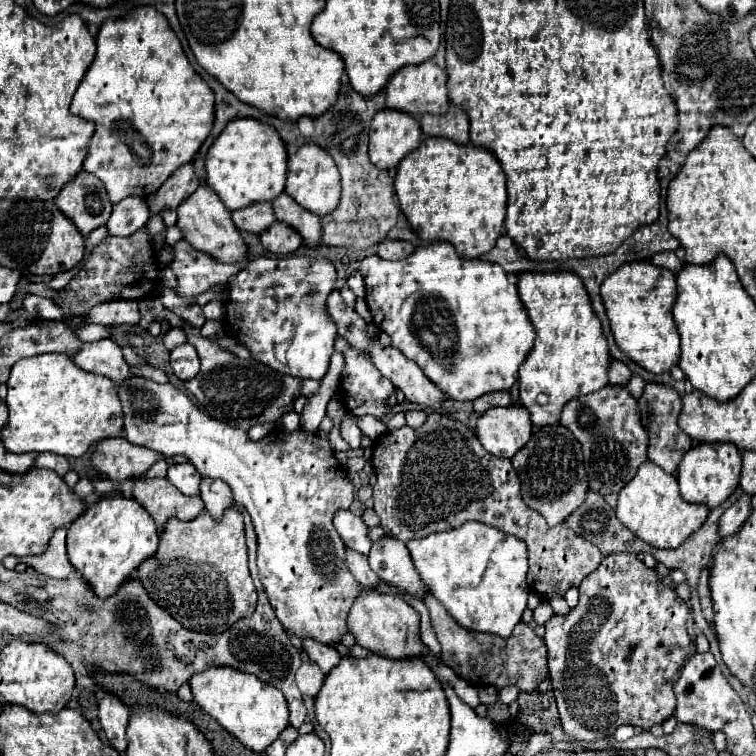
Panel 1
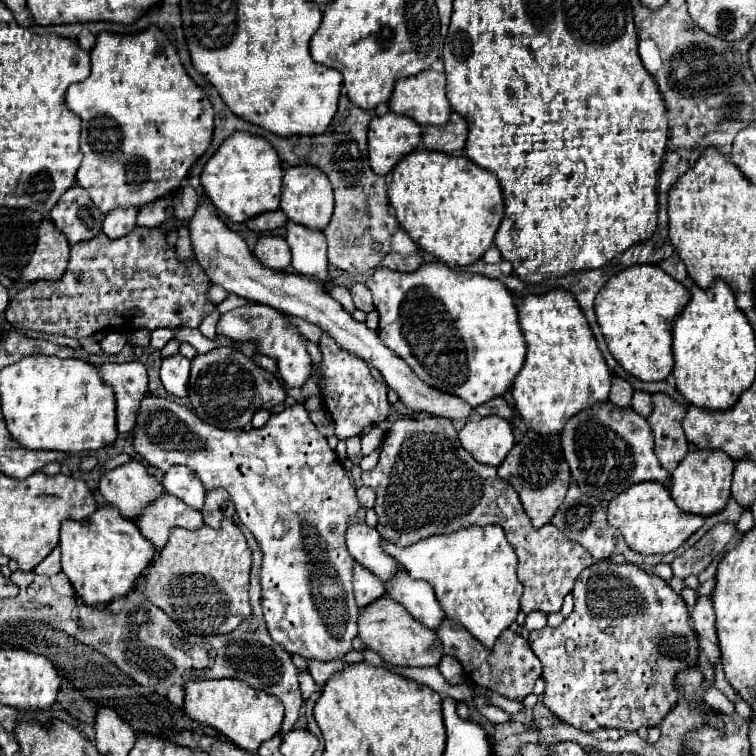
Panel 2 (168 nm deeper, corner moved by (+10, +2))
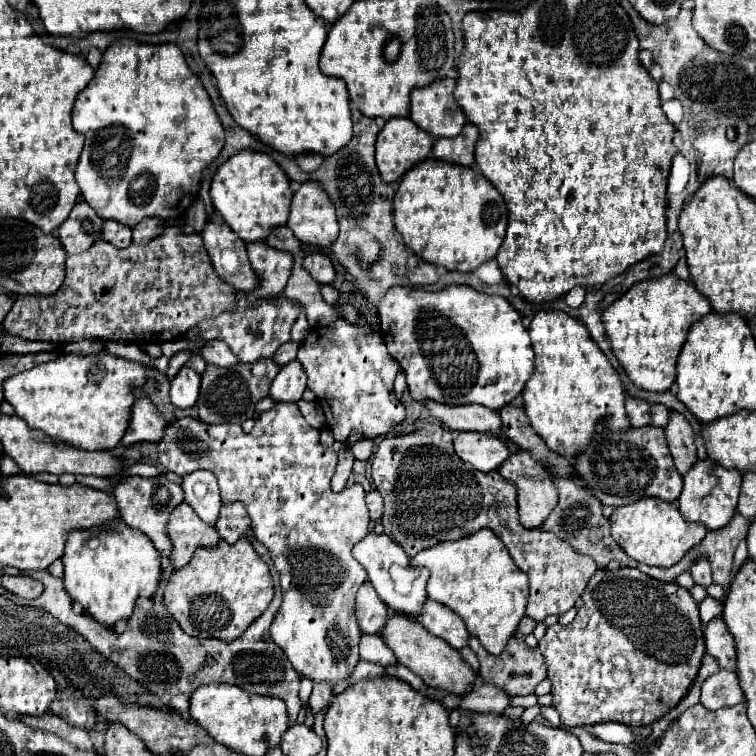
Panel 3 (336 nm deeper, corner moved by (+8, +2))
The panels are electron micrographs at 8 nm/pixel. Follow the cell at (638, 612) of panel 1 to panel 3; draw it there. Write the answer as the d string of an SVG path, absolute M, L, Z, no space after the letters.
M598 569L594 573L594 577L588 581L584 593L582 593L582 601L584 607L578 609L576 619L572 621L572 625L568 627L560 627L560 625L552 625L546 629L546 635L538 641L538 649L546 661L546 679L552 683L552 707L558 711L562 725L566 727L578 727L578 725L598 725L598 723L606 723L606 721L616 721L628 727L646 727L652 725L654 721L658 721L660 717L664 717L666 711L670 711L672 707L678 705L678 701L688 693L688 687L692 685L692 681L698 675L698 667L700 661L704 657L704 635L702 635L702 623L698 617L698 605L692 599L692 595L688 593L688 589L676 585L676 583L664 583L658 579L652 579L644 573L640 573L638 569Z

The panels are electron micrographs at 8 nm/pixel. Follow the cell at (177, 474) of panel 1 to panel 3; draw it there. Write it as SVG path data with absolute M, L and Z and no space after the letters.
M210 471L188 473L186 477L182 477L182 489L184 501L198 513L198 517L204 523L214 525L222 507L216 477Z

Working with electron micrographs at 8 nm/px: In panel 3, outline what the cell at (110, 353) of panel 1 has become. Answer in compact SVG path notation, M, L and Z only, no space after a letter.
M140 395L132 405L130 425L122 437L122 445L132 445L138 441L156 443L162 437L162 429L166 427L166 419L158 413L148 395Z

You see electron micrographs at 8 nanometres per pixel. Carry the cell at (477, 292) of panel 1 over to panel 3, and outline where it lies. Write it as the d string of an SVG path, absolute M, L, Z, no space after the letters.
M448 285L442 291L390 287L378 303L380 331L388 353L406 373L408 389L416 401L432 399L446 405L478 403L500 409L510 403L534 371L534 351L522 315L500 295L486 295L468 285Z

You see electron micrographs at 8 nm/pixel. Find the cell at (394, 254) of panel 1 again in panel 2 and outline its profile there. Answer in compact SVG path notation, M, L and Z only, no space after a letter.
M390 253L388 257L384 257L384 267L400 271L400 273L414 273L420 269L422 263L424 263L424 259L420 253L408 255L408 257L404 257L400 253Z

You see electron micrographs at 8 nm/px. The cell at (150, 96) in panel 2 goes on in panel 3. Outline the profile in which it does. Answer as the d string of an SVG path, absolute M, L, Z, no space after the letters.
M131 39L119 40L108 47L102 55L102 63L96 69L96 79L82 91L78 93L76 101L74 101L74 109L72 109L72 123L74 129L84 133L86 143L80 155L80 161L76 165L76 181L82 193L82 199L96 209L96 213L102 219L114 219L118 223L124 223L128 227L134 227L136 223L140 223L144 217L160 217L160 219L174 219L180 217L190 203L196 199L198 193L198 185L200 185L200 177L202 177L202 169L208 167L220 153L220 149L224 147L224 127L220 123L220 117L206 93L206 89L202 87L200 79L188 69L182 51L174 45L174 43L148 44L137 43Z

